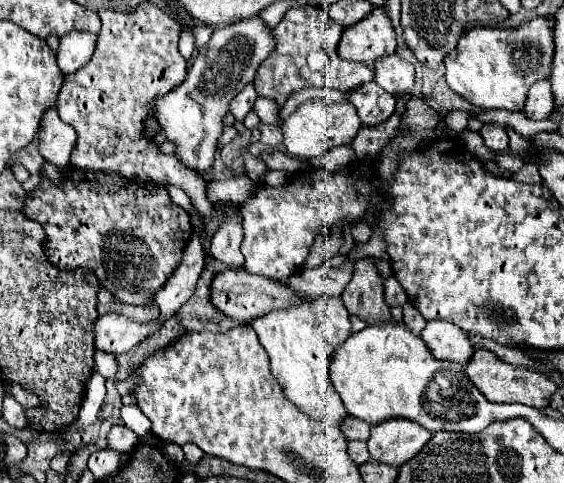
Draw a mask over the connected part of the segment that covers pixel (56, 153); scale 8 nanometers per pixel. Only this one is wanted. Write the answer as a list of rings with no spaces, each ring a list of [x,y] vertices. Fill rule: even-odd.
[[[50,107],[40,121],[38,151],[46,163],[64,167],[70,163],[70,153],[76,143],[76,131],[58,117],[58,111]]]

